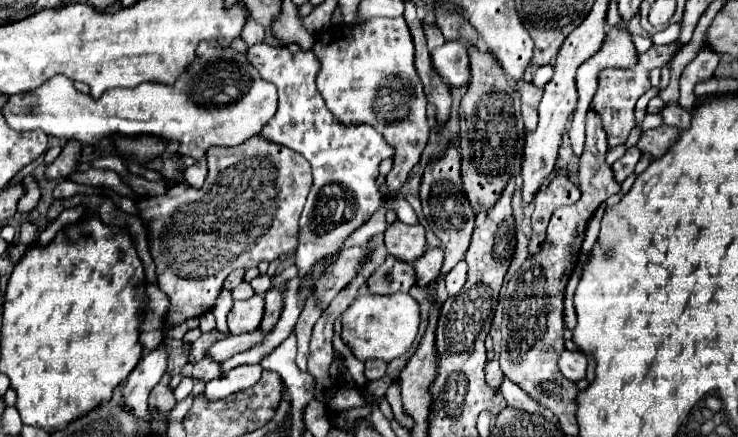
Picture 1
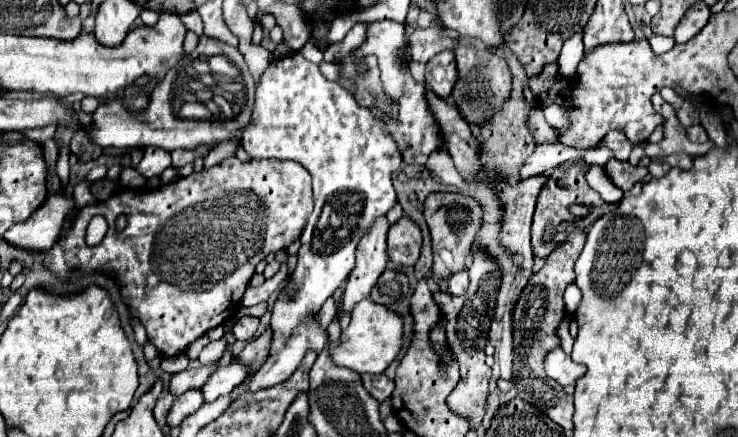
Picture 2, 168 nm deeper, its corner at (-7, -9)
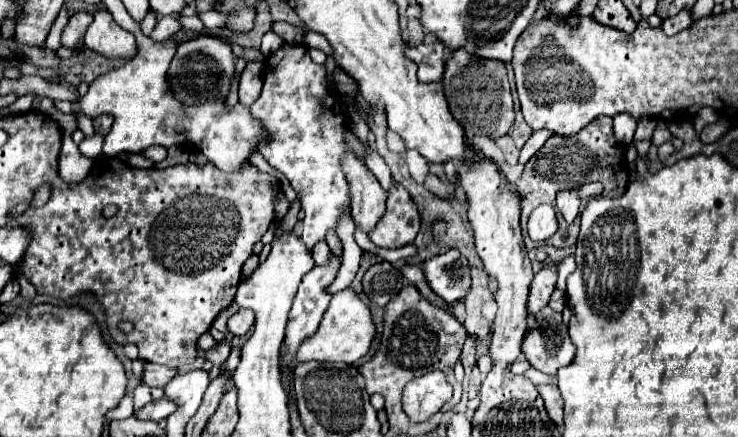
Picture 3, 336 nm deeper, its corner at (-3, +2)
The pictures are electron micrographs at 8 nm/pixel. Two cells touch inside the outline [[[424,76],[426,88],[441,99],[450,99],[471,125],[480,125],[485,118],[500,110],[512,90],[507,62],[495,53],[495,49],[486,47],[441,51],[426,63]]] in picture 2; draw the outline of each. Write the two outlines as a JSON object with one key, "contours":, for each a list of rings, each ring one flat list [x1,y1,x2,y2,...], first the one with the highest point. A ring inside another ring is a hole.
{"contours":[[[486,47,456,48,454,55,458,76,450,101,468,123,480,125,485,118,500,110,512,90,512,76,507,62,495,53,495,49]],[[444,50,426,63,426,88,441,99,451,99,458,70,454,50]]]}

